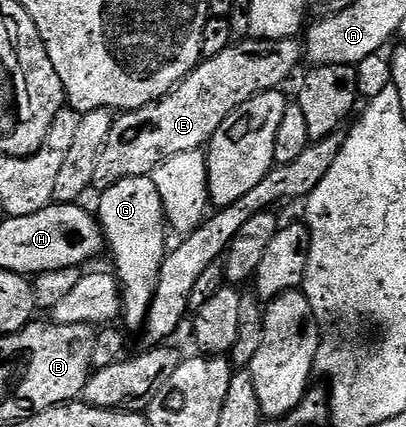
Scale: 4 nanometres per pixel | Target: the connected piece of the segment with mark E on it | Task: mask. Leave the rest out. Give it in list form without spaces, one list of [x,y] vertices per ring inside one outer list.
[[[281,38],[277,42],[264,40],[238,41],[231,44],[219,56],[204,59],[189,74],[182,79],[164,98],[147,106],[144,111],[133,110],[122,115],[108,141],[106,150],[94,170],[93,183],[98,191],[111,188],[124,178],[144,178],[152,175],[153,169],[163,164],[171,156],[179,152],[200,150],[215,136],[217,129],[227,120],[227,116],[234,114],[244,102],[252,102],[258,94],[265,94],[269,90],[284,87],[284,82],[297,70],[297,65],[303,58],[303,46],[297,38]]]

